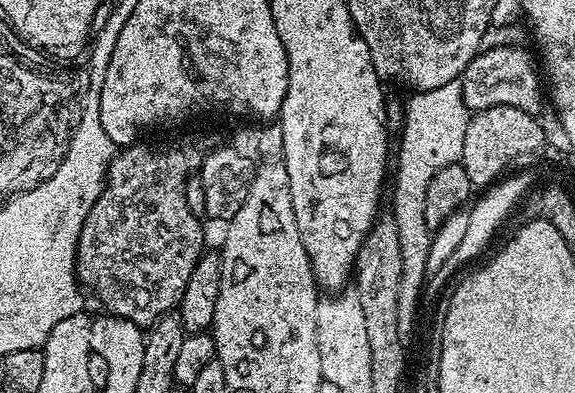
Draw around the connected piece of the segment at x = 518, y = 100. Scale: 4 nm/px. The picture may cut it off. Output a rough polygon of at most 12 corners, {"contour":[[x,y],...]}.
{"contour":[[520,46],[486,47],[463,70],[474,113],[540,113],[543,80]]}

